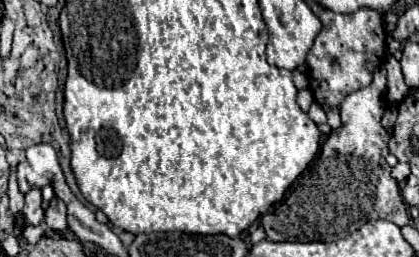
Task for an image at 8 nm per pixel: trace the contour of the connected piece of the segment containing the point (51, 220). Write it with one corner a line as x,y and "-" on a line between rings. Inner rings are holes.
61,199
51,201
51,205
45,213
45,223
55,231
65,231
67,229
67,207

